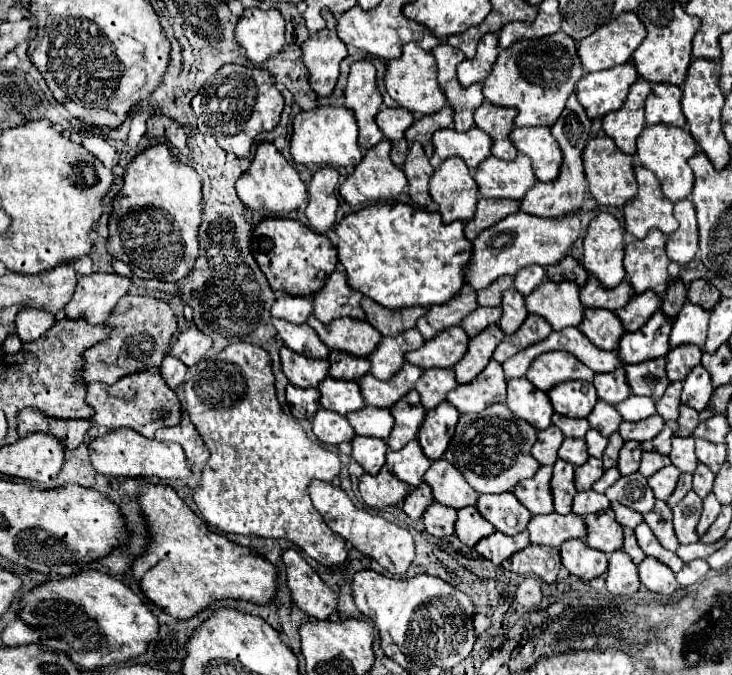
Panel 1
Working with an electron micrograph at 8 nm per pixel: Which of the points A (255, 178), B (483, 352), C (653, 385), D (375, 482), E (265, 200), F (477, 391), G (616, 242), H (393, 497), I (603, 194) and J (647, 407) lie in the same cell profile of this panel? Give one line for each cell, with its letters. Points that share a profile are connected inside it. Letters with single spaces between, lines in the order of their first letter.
A E
B
C
D H
F
G
I
J

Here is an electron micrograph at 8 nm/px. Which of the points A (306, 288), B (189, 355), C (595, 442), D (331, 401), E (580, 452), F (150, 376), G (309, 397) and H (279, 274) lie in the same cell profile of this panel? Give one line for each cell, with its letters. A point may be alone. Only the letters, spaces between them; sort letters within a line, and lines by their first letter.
A H
B
C
D
E
F
G

